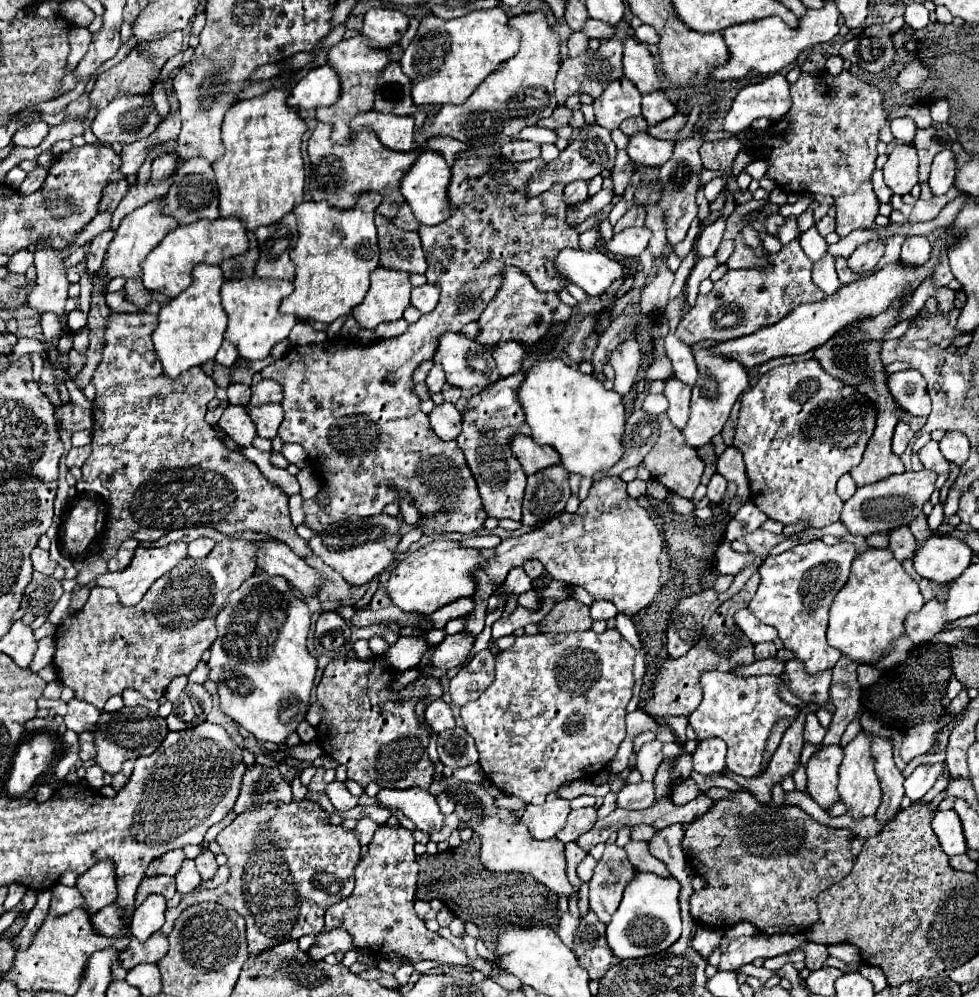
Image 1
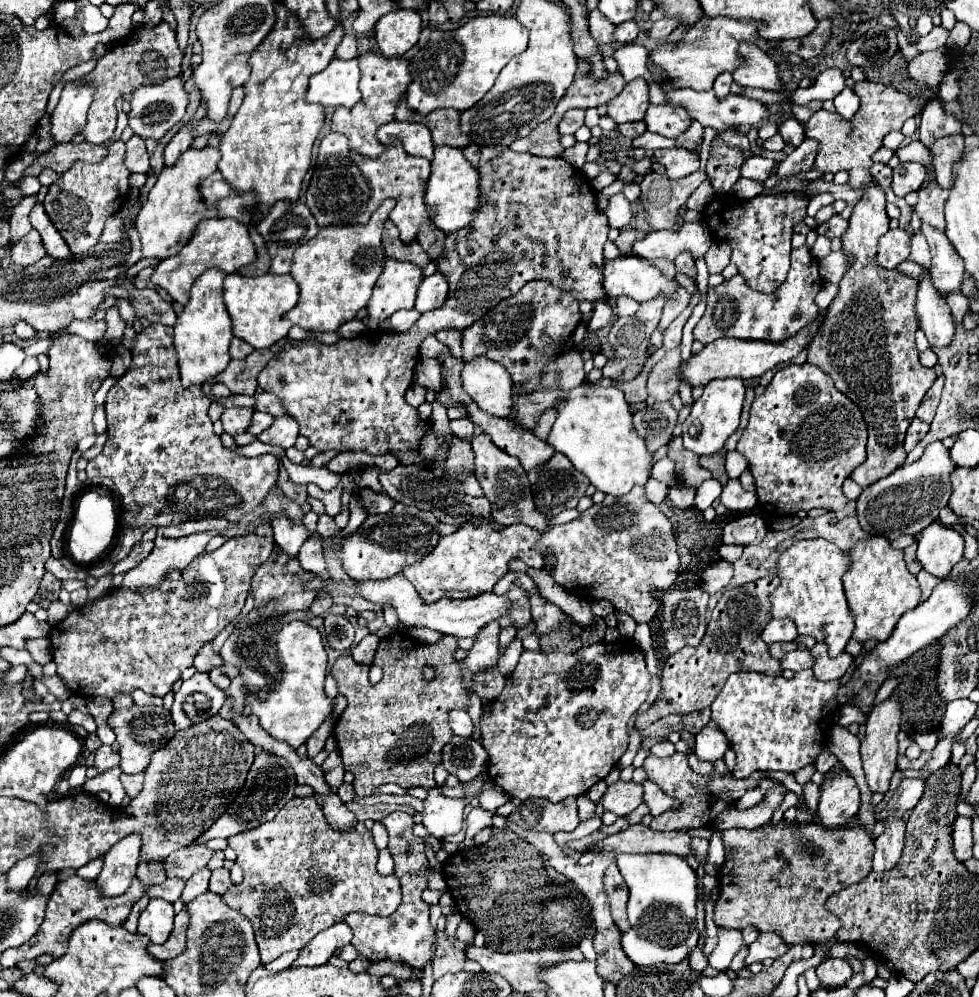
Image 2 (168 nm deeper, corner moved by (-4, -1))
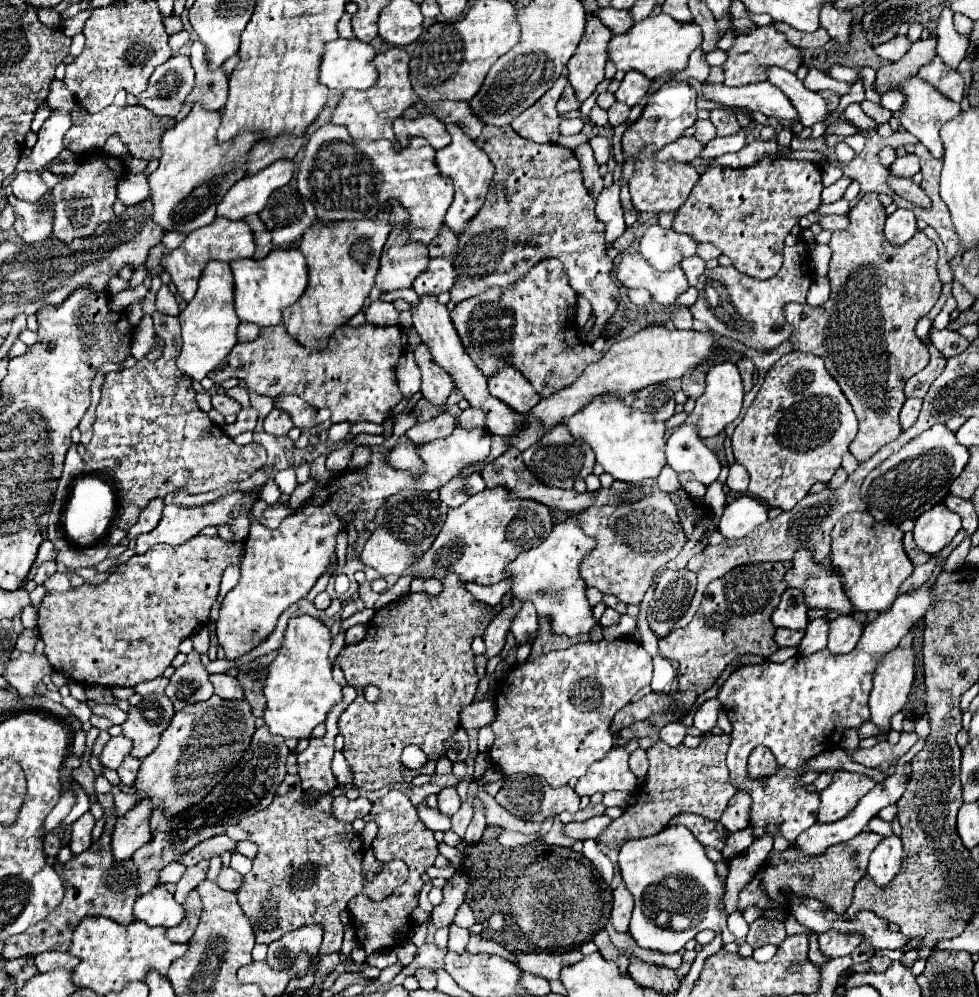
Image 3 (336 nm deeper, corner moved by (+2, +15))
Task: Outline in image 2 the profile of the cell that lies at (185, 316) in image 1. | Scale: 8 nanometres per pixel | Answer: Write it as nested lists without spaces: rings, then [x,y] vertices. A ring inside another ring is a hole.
[[[215,268],[203,272],[203,276],[197,278],[191,288],[189,304],[183,308],[183,312],[177,318],[175,350],[179,354],[183,388],[203,386],[205,382],[215,380],[215,376],[219,376],[231,360],[229,344],[231,344],[233,332],[231,332],[231,318],[223,302],[223,278],[225,278],[225,272]]]

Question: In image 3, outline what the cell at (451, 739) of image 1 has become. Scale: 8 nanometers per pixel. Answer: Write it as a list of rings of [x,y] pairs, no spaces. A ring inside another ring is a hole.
[[[457,728],[451,736],[451,740],[447,740],[447,752],[445,756],[451,760],[451,762],[463,762],[469,754],[469,738],[467,738],[467,732],[465,728]]]

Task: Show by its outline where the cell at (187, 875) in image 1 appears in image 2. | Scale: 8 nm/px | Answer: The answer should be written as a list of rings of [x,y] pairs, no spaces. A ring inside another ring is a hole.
[[[203,868],[203,870],[195,872],[195,874],[187,880],[187,886],[185,886],[183,894],[181,894],[181,900],[185,902],[185,906],[187,906],[193,898],[197,898],[197,896],[201,896],[203,892],[209,890],[209,878],[211,878],[211,870],[209,870],[209,868]]]

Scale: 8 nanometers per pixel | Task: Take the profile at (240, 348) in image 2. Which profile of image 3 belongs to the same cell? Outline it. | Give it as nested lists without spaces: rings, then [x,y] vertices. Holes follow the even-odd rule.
[[[241,322],[237,328],[237,342],[251,342],[255,340],[259,334],[259,326],[249,324],[249,322]]]

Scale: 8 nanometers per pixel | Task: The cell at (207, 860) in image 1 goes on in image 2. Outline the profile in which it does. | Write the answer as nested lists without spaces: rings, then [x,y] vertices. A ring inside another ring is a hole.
[[[225,868],[213,870],[211,884],[209,884],[209,890],[211,890],[211,892],[215,892],[215,894],[223,896],[223,894],[229,890],[229,886],[231,886],[231,884],[233,884],[233,882],[231,882],[231,878],[229,878],[229,870],[225,870]]]

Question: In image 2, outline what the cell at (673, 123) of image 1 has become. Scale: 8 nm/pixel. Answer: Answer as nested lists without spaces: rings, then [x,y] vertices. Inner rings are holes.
[[[693,122],[689,132],[685,132],[685,136],[677,138],[677,146],[687,148],[687,150],[695,150],[701,142],[703,142],[703,126],[699,122]]]

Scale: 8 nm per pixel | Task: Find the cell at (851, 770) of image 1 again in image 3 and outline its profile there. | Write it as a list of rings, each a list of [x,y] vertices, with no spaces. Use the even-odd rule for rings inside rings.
[[[895,648],[891,650],[879,664],[879,668],[875,670],[873,676],[873,690],[869,696],[869,710],[871,710],[871,722],[881,730],[879,734],[875,734],[877,742],[883,742],[891,730],[891,716],[895,712],[899,712],[905,702],[907,696],[911,692],[911,684],[913,684],[913,666],[915,666],[915,656],[913,656],[913,648]]]

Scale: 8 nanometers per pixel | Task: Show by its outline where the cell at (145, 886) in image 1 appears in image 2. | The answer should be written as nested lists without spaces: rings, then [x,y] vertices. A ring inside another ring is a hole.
[[[71,876],[71,878],[63,880],[63,882],[59,882],[57,888],[53,890],[53,894],[49,898],[49,912],[45,914],[45,920],[43,920],[37,936],[33,936],[33,940],[29,940],[29,944],[23,944],[21,948],[9,948],[1,956],[1,966],[3,968],[15,968],[21,960],[35,960],[41,954],[51,954],[53,958],[61,958],[67,952],[67,942],[71,938],[71,932],[79,924],[89,922],[89,920],[101,920],[101,922],[105,922],[109,926],[121,926],[127,920],[131,906],[143,894],[147,894],[149,898],[162,898],[170,903],[174,903],[181,897],[185,888],[185,882],[183,878],[167,878],[162,884],[152,886],[146,890],[141,886],[141,882],[135,878],[131,888],[128,888],[125,894],[109,898],[109,896],[99,894],[99,888],[97,888],[95,880],[85,880],[81,876]]]

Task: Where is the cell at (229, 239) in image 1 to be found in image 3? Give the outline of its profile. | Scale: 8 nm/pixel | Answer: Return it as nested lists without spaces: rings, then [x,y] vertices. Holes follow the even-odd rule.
[[[215,218],[211,224],[187,234],[187,238],[179,244],[179,248],[175,248],[167,256],[163,256],[161,264],[171,274],[171,280],[177,286],[177,292],[181,294],[181,298],[185,302],[189,302],[195,296],[197,280],[201,276],[201,270],[205,268],[205,264],[209,260],[231,262],[231,260],[237,260],[237,258],[251,258],[253,252],[255,252],[255,244],[253,244],[251,228],[247,228],[247,222],[243,222],[243,220],[233,222],[233,220],[227,220],[227,218]]]

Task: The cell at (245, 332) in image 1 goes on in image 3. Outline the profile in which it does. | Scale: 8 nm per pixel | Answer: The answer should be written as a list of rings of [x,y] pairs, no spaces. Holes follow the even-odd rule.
[[[297,248],[273,250],[263,260],[243,258],[229,262],[235,278],[235,312],[239,320],[257,326],[273,326],[281,322],[281,310],[299,300],[307,286],[307,264]]]

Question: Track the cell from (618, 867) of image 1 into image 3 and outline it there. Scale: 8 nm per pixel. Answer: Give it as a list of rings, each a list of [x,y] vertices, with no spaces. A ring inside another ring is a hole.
[[[621,882],[613,890],[613,910],[611,910],[611,922],[617,932],[627,932],[631,912],[633,912],[633,896],[627,890],[627,886]]]

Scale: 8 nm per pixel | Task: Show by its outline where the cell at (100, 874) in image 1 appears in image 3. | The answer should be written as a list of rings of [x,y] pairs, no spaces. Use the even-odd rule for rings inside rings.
[[[141,800],[135,804],[125,816],[115,822],[111,836],[111,852],[117,862],[129,860],[137,848],[151,840],[149,832],[149,816],[151,816],[149,800]]]

